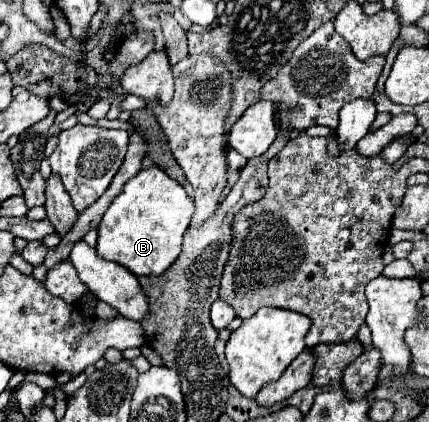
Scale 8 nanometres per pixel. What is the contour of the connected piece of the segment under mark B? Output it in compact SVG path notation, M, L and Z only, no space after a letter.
M158 166L140 170L106 210L98 226L96 254L124 266L134 276L162 276L180 254L182 236L194 210L196 204L186 190Z

